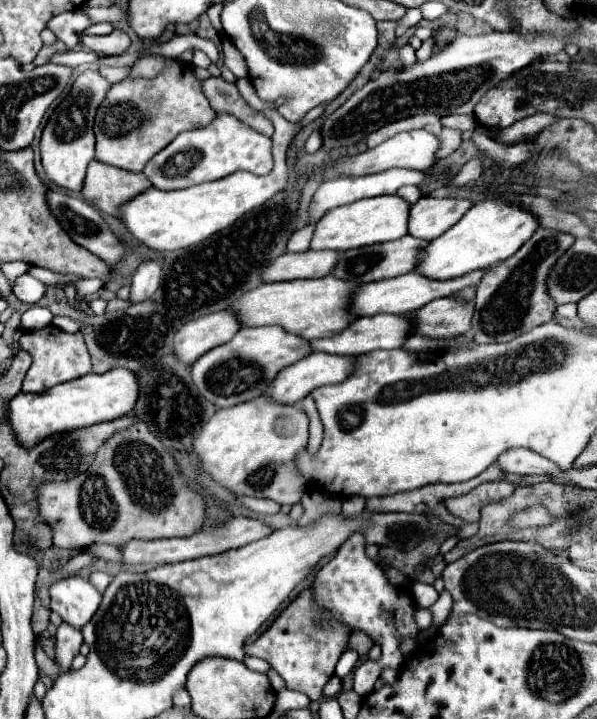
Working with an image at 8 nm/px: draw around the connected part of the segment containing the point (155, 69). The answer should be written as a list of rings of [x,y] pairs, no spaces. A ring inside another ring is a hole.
[[[160,55],[154,57],[146,57],[142,59],[138,65],[134,65],[132,69],[132,77],[154,77],[156,73],[160,73],[160,69],[166,65],[166,59]]]

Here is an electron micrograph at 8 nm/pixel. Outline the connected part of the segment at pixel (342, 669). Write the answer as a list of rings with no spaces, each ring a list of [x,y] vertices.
[[[346,649],[346,651],[342,653],[338,665],[336,665],[336,675],[338,675],[338,677],[346,677],[346,675],[356,667],[356,661],[358,661],[358,653]]]

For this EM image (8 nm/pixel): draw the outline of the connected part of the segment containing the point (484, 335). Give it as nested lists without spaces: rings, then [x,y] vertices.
[[[540,227],[532,235],[532,239],[524,243],[524,249],[520,249],[520,253],[514,253],[512,257],[508,257],[508,261],[492,267],[476,289],[476,309],[470,329],[472,339],[476,343],[504,343],[512,341],[528,329],[534,329],[540,323],[550,321],[556,305],[552,305],[552,299],[548,297],[548,293],[544,293],[544,281],[548,277],[548,269],[572,243],[572,235]]]

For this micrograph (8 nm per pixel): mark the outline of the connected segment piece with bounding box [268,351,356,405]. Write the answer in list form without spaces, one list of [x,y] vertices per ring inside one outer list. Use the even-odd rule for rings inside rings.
[[[312,353],[304,361],[290,365],[276,377],[268,397],[278,403],[300,403],[310,391],[322,385],[334,385],[348,379],[356,369],[356,357],[350,355],[330,355],[330,353]]]

